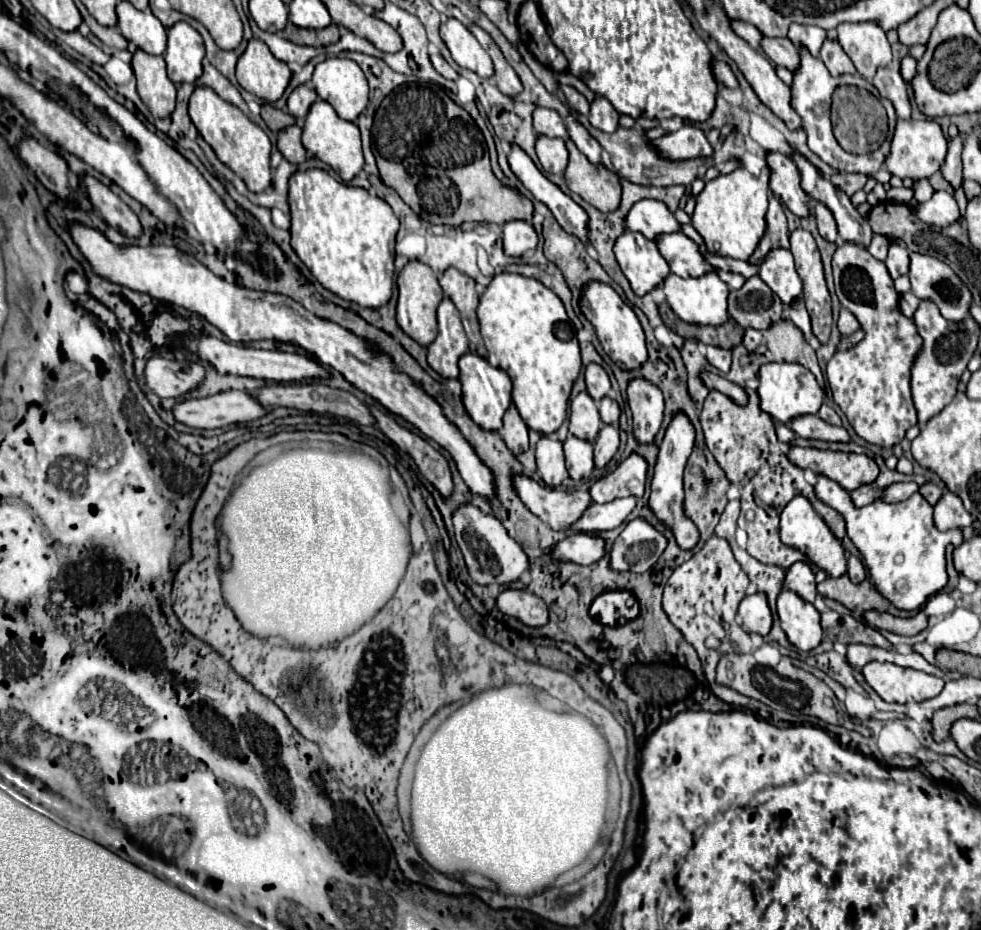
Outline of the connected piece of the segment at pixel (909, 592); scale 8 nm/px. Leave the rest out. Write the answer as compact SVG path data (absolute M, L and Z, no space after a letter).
M826 476L816 478L818 482L814 484L814 494L824 504L844 516L848 536L860 550L864 564L870 572L872 584L894 606L898 606L900 610L916 610L932 594L940 592L946 586L946 546L960 546L964 542L962 530L936 530L932 520L932 506L918 492L898 504L886 504L882 500L876 500L874 504L868 504L858 510L852 506L848 492L840 484Z

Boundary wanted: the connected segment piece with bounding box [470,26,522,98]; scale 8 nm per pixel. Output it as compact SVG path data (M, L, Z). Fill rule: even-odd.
M470 26L470 32L488 50L488 54L494 62L494 78L496 78L498 90L510 98L518 96L522 92L522 82L518 80L518 74L514 72L514 68L510 68L510 64L506 62L502 52L498 52L498 46L494 44L494 40L490 40L490 36L486 32L482 32L482 28L478 28L478 26Z

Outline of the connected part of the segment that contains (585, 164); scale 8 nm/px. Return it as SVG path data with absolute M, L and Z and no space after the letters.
M566 138L566 148L570 152L570 162L566 166L566 172L564 172L564 178L566 178L566 186L580 194L588 204L596 206L598 210L602 212L612 212L618 208L620 204L620 180L602 164L590 164L588 158L574 146L574 142L570 138Z

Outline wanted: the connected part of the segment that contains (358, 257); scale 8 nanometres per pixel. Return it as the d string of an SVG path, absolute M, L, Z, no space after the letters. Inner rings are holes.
M312 168L306 172L296 172L290 178L288 203L291 216L290 244L324 288L344 300L356 302L362 308L380 308L390 300L395 283L393 276L398 218L388 202L364 188L340 184L326 170Z

